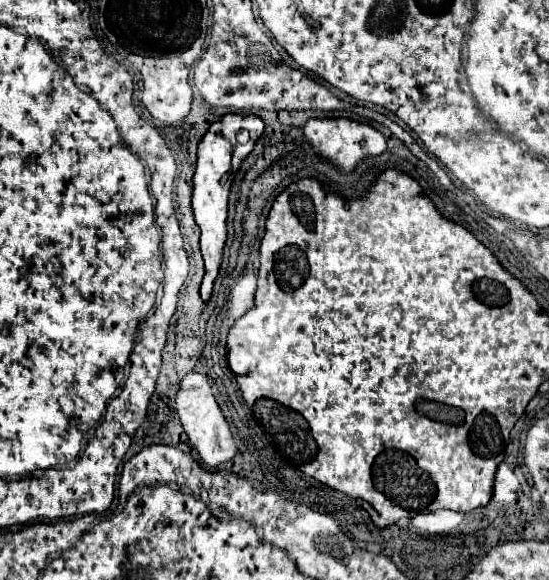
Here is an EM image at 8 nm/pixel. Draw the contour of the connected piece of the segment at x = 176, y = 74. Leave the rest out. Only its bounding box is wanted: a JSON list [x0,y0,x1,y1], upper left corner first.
[131,42,203,126]

